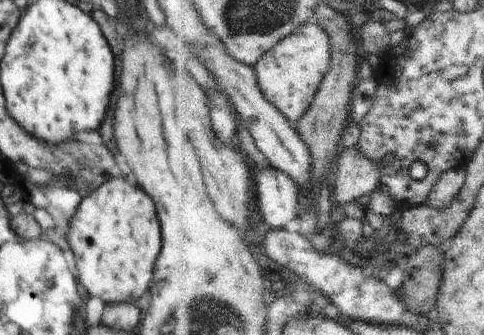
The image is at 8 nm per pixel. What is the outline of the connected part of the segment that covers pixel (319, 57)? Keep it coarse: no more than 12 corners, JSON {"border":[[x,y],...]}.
{"border":[[313,21],[256,64],[264,96],[295,127],[332,70]]}

